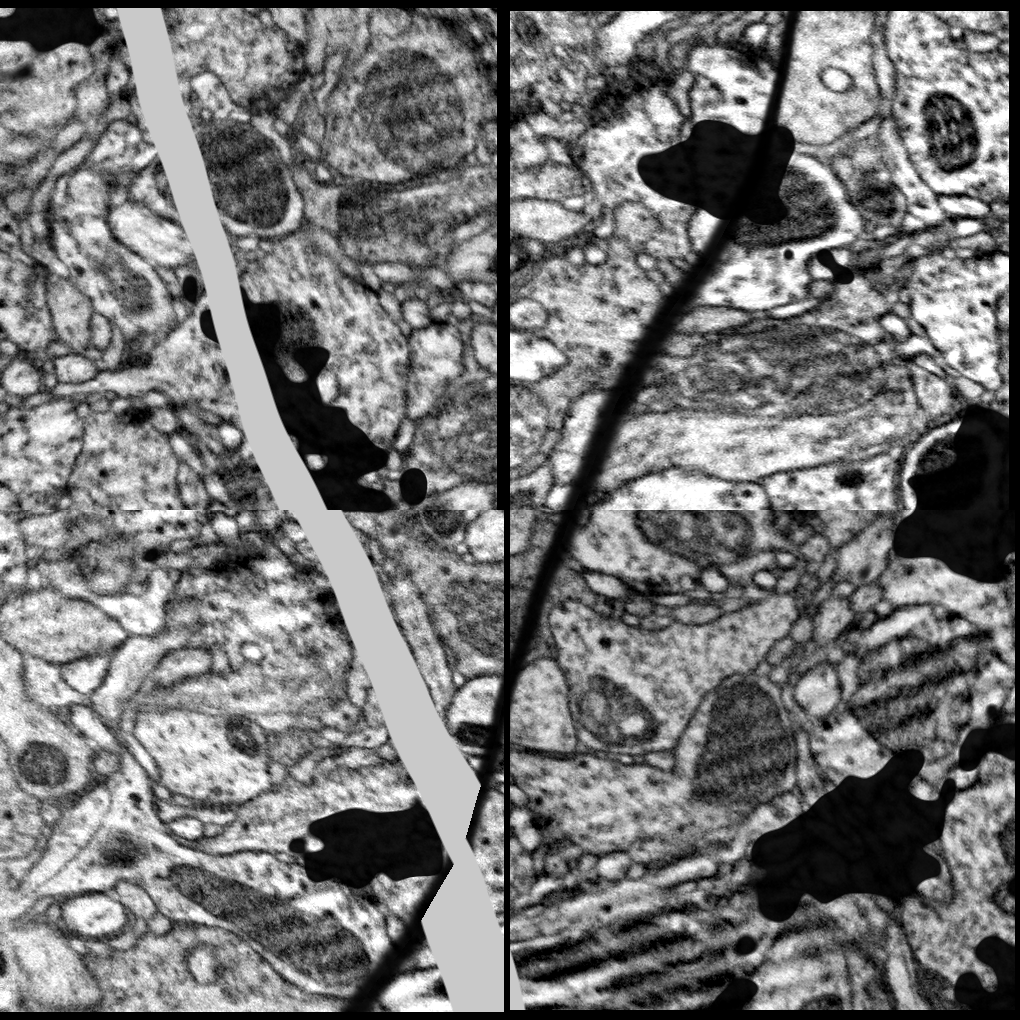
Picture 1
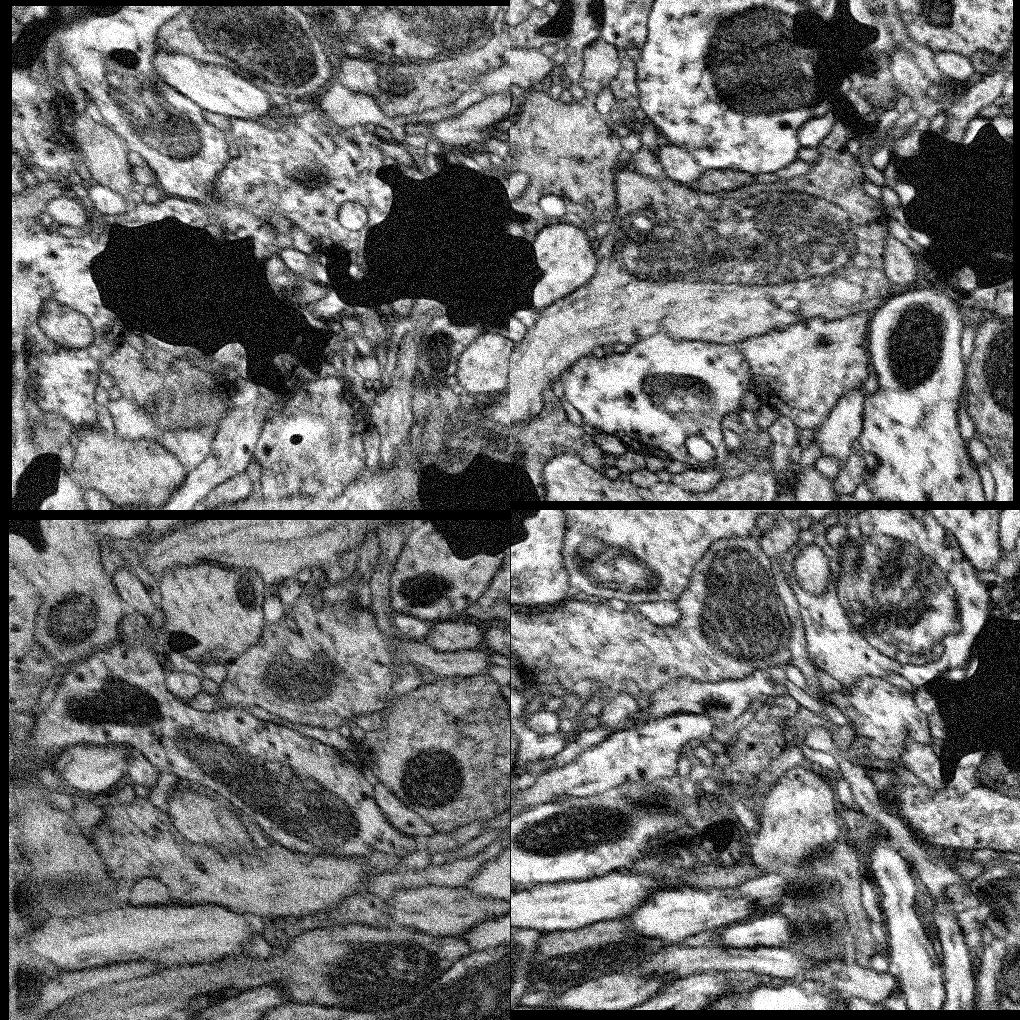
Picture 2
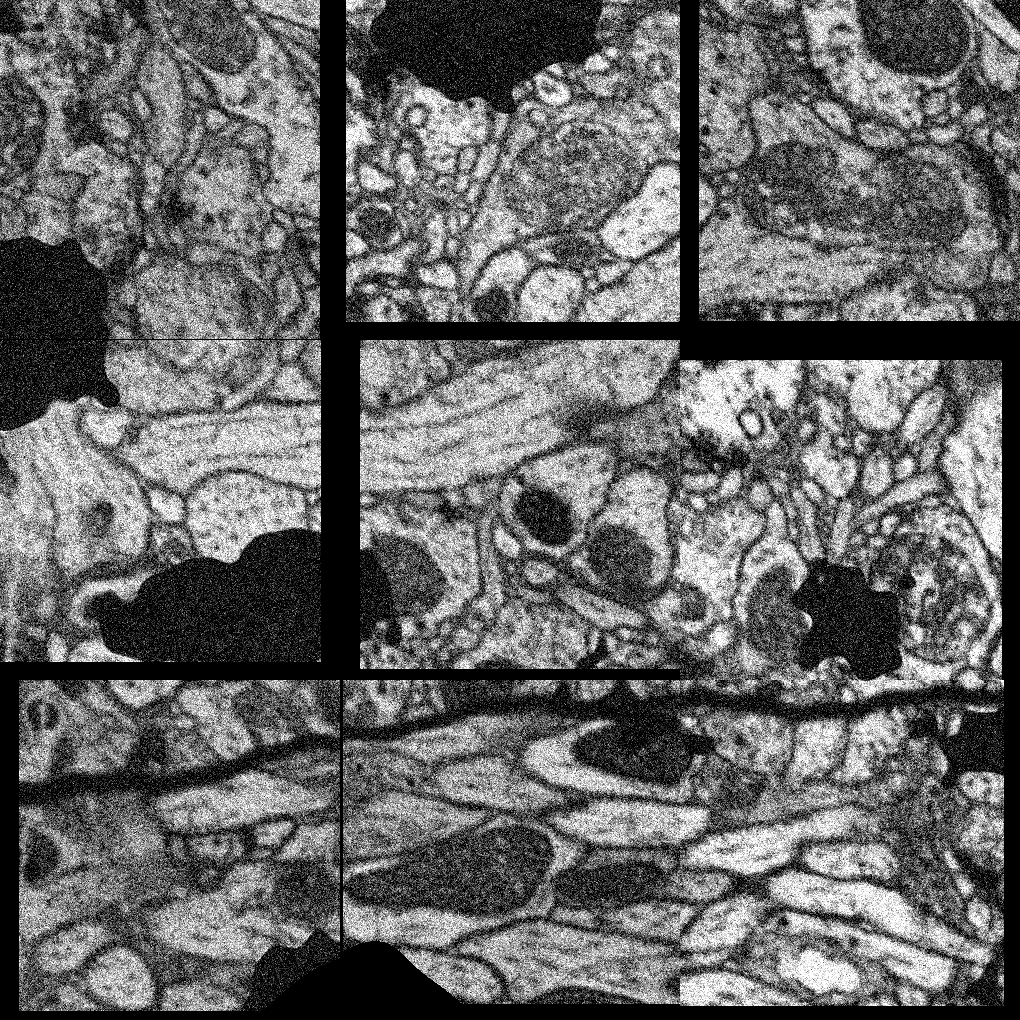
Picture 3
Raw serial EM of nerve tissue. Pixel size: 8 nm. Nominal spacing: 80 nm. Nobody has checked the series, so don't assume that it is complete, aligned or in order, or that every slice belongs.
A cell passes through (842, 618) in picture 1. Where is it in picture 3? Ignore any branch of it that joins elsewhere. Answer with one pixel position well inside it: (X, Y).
(877, 479)

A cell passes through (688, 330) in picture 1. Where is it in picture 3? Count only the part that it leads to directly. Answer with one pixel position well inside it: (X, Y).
(875, 134)

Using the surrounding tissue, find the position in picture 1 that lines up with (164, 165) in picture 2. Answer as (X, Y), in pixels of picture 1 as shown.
(126, 329)

